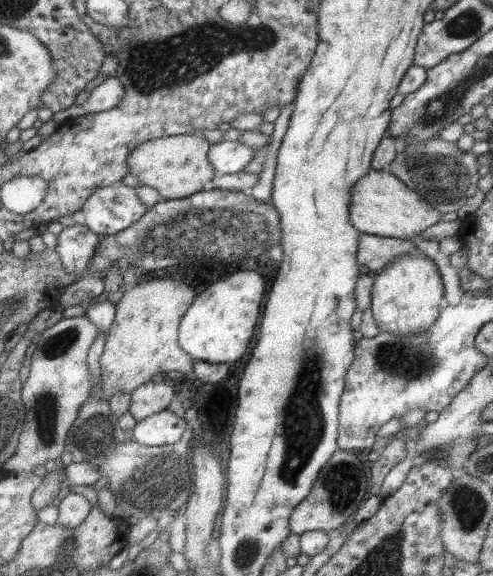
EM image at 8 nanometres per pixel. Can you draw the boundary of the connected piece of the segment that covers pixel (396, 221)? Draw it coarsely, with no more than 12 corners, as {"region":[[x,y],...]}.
{"region":[[387,169],[350,191],[359,233],[412,240],[442,215]]}

